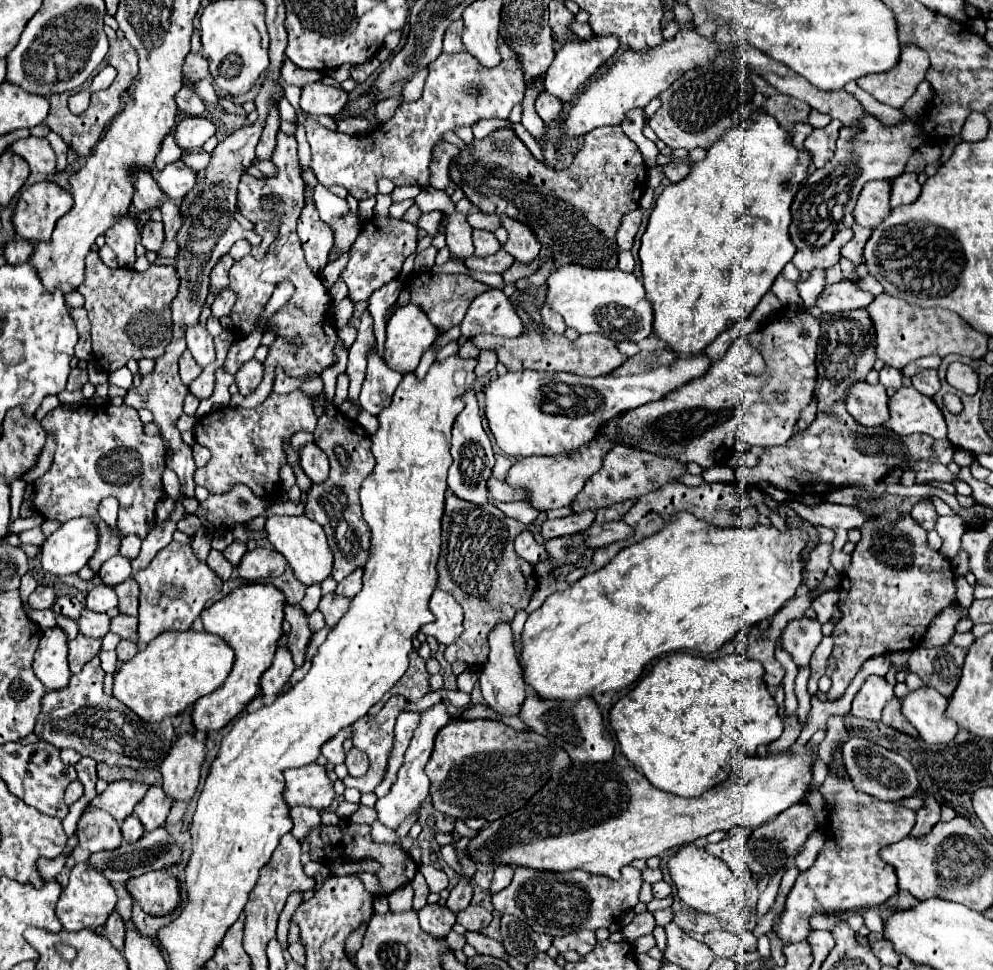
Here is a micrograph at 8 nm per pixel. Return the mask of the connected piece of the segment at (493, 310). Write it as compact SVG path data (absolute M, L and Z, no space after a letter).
M491 287L473 299L461 323L461 335L471 339L479 333L491 333L499 337L515 337L523 333L523 321L513 311L511 301L501 289Z

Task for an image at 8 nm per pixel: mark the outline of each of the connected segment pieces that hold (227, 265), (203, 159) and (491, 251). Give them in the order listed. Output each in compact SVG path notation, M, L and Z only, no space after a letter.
M225 255L225 257L213 267L213 271L211 271L211 289L215 291L215 295L227 287L227 273L229 273L229 269L231 269L233 263L235 263L233 257L231 257L231 255Z
M195 153L195 155L185 155L183 159L187 159L191 163L191 167L195 167L197 171L203 171L209 161L211 161L211 153Z
M473 229L473 247L475 247L477 257L495 255L501 249L495 235L491 231L481 231L481 229Z

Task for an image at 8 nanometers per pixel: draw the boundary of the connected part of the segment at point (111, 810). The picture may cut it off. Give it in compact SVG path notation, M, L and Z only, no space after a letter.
M115 781L115 783L109 783L109 787L101 795L97 795L89 803L89 807L103 809L121 823L133 813L133 807L139 803L145 791L147 791L147 785L139 785L131 781Z

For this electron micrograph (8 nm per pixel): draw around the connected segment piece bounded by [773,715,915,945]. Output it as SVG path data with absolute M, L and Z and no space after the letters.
M831 715L827 719L827 735L819 745L819 757L827 765L827 779L821 785L821 795L829 811L829 831L823 849L819 851L815 863L799 873L791 893L787 895L785 911L781 921L773 929L783 945L799 943L811 931L809 917L813 913L823 913L831 909L855 909L859 905L873 907L885 903L891 895L897 893L897 875L895 869L879 857L879 851L891 843L901 841L915 827L915 811L899 803L883 803L875 797L855 789L851 777L843 777L833 771L833 753L839 745L849 739L843 725L843 717Z

